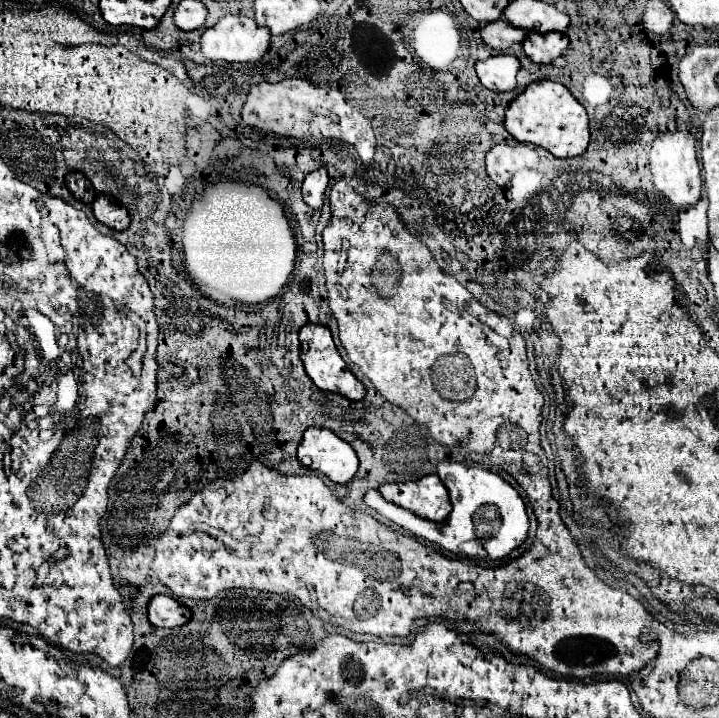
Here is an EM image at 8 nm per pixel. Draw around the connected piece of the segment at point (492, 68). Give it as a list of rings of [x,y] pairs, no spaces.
[[[491,55],[485,61],[475,63],[475,71],[483,87],[491,91],[511,91],[515,89],[517,81],[515,75],[519,71],[519,59],[515,55]]]

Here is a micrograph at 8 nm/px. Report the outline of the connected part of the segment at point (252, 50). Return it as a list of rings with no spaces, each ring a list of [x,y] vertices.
[[[225,15],[201,35],[201,51],[211,61],[259,61],[269,47],[269,29],[257,27],[255,19]]]

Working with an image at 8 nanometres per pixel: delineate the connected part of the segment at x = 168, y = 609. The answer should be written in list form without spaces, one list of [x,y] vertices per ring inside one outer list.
[[[155,595],[149,601],[147,615],[151,625],[159,629],[173,629],[175,625],[185,625],[191,619],[191,611],[167,595]]]

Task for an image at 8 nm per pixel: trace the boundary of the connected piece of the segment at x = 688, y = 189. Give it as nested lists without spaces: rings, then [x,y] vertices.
[[[667,131],[659,133],[651,147],[651,173],[655,189],[667,197],[671,211],[679,213],[691,209],[701,197],[701,165],[697,157],[695,137],[689,131]]]

